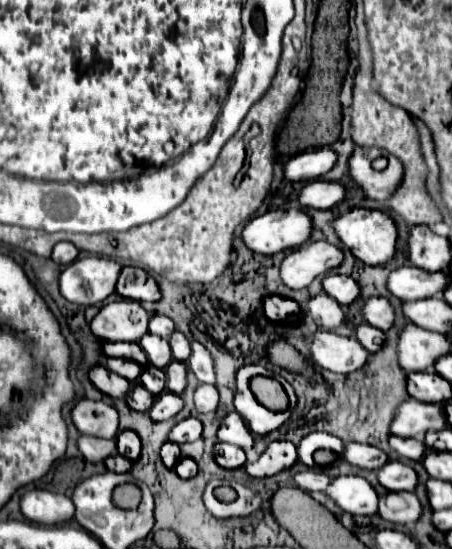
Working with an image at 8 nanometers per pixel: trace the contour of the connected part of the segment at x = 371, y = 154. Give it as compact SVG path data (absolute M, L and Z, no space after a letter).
M355 146L347 160L347 176L353 180L357 190L369 200L387 200L387 196L395 192L403 176L403 166L401 162L393 160L393 156L387 156L389 164L385 170L373 170L371 162L381 154L385 154L385 150L381 148Z

